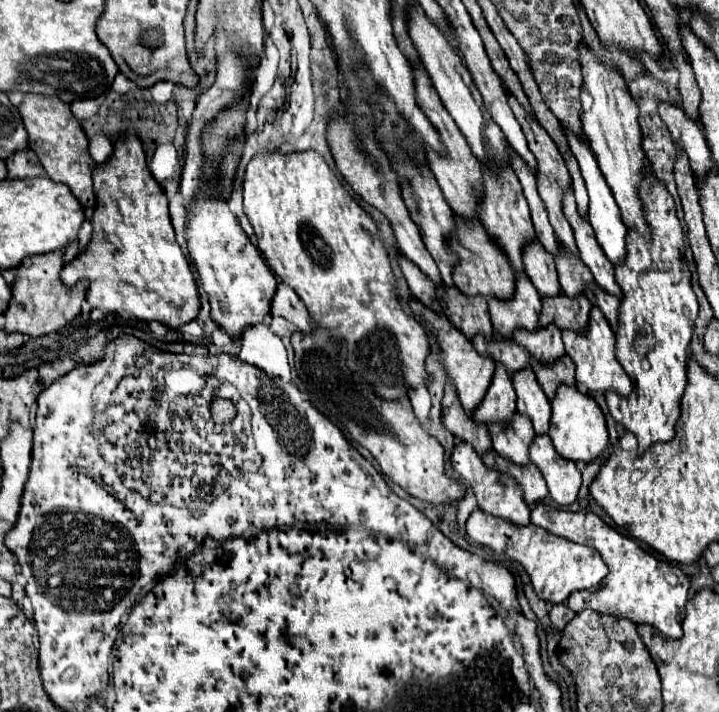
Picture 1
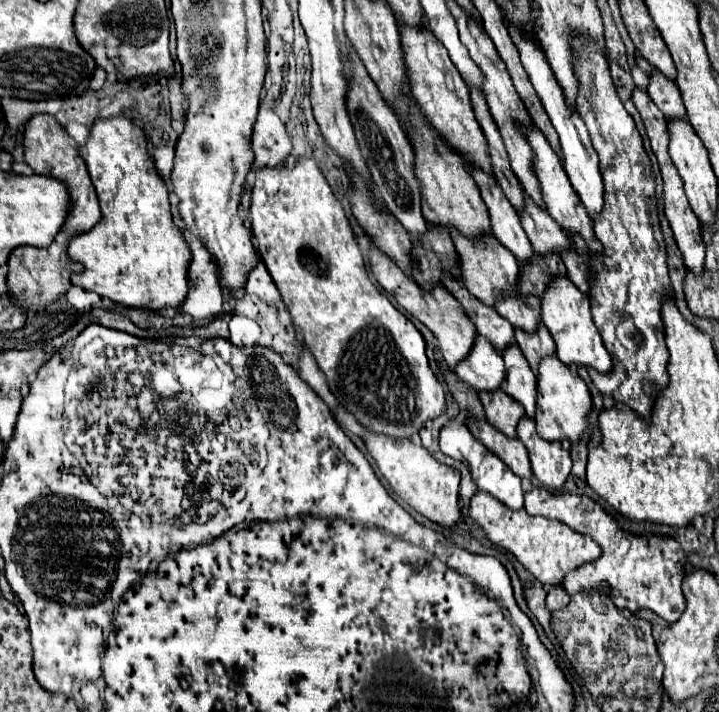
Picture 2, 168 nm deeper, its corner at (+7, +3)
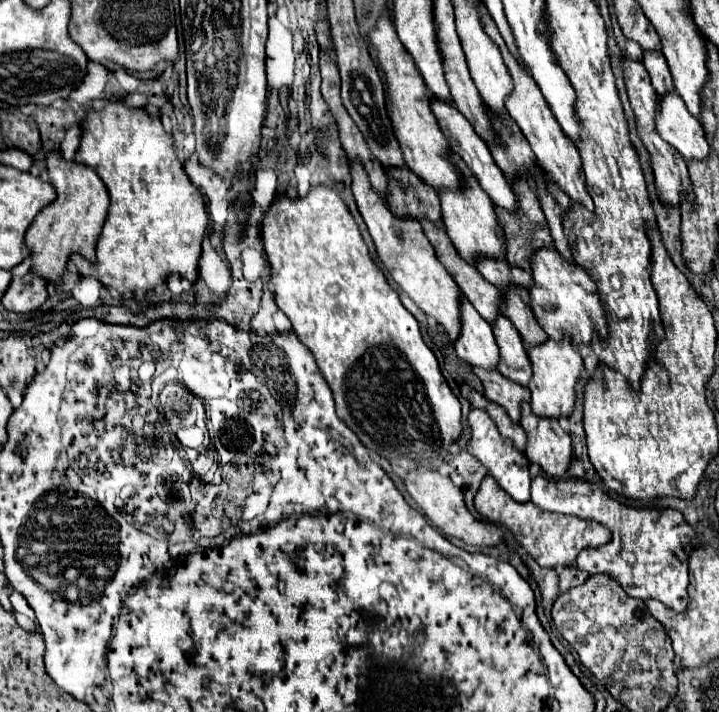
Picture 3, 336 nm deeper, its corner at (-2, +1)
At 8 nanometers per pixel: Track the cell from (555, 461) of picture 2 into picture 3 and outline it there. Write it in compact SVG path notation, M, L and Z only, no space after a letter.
M522 403L520 425L528 435L526 457L530 463L538 463L552 479L564 477L572 461L570 435L562 431L556 419L540 419L532 413L528 403Z

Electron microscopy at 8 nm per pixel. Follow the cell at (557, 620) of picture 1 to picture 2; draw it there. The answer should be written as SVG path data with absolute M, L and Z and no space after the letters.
M555 585L555 587L549 589L549 593L547 593L547 607L551 611L563 609L563 607L567 607L567 603L569 603L569 595L563 589L563 585Z

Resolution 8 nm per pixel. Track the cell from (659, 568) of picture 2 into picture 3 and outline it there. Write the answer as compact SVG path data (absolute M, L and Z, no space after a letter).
M536 477L532 479L532 503L544 511L554 511L554 513L564 513L564 515L578 515L580 519L588 519L588 521L596 521L604 527L610 529L612 539L610 543L602 545L600 549L588 549L582 551L576 559L578 569L594 575L594 573L610 573L620 587L628 593L628 595L636 595L640 597L640 593L650 591L652 599L658 599L660 603L664 603L668 609L672 609L674 613L682 613L688 605L688 557L692 553L692 549L696 547L696 535L692 531L692 527L684 521L680 511L656 511L656 509L632 509L632 507L624 507L618 501L610 499L608 495L604 495L600 491L598 485L588 483L588 493L576 493L576 495L562 495L558 491L556 481L548 479L548 477Z

